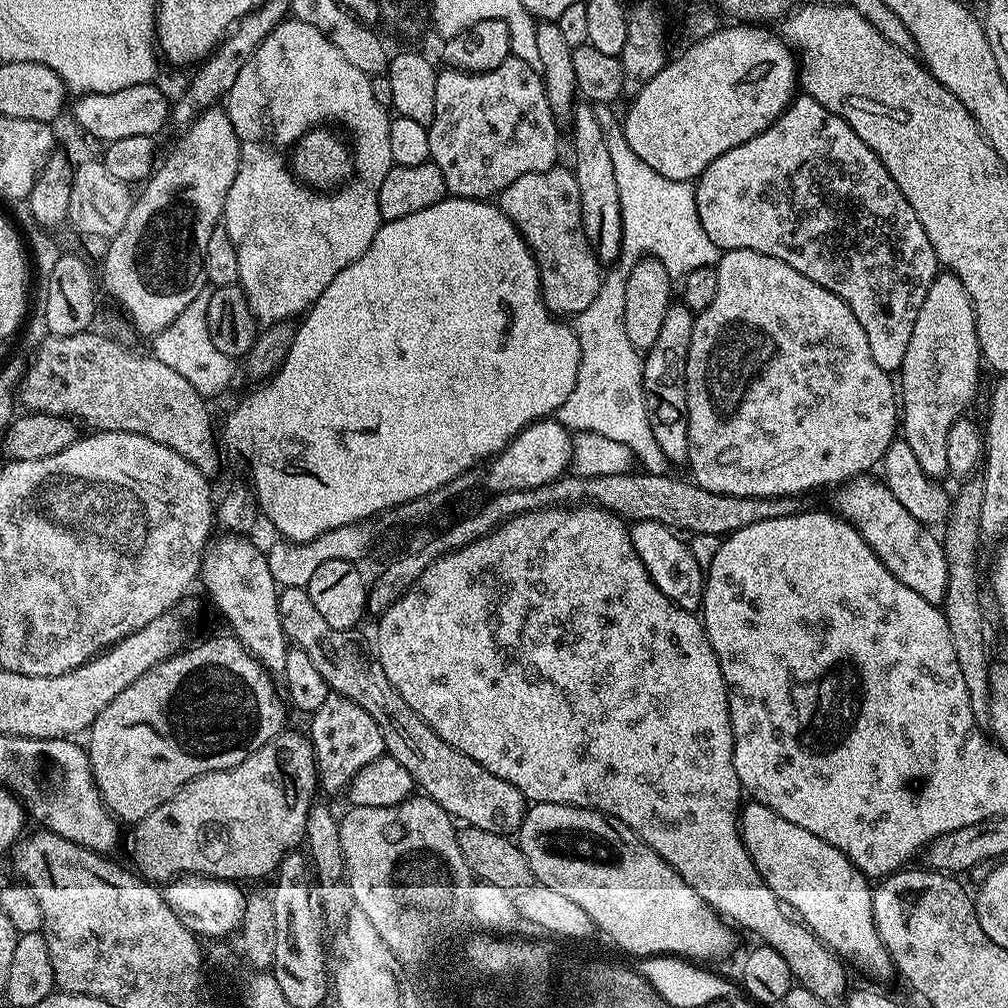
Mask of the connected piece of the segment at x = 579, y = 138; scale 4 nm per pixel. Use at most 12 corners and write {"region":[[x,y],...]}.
{"region":[[597,109],[570,117],[588,241],[619,261],[622,206]]}

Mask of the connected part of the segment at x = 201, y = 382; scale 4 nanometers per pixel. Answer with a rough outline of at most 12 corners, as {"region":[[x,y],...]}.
{"region":[[200,292],[150,348],[205,398],[231,382]]}

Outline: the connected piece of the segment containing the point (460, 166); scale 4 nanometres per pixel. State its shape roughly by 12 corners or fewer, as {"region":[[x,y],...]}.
{"region":[[509,58],[437,71],[431,163],[499,197],[557,167],[544,78]]}

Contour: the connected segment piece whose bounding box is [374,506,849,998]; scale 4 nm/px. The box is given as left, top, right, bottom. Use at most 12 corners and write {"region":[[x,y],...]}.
{"region":[[605,508],[522,513],[375,659],[532,804],[634,830],[803,987],[701,617]]}

